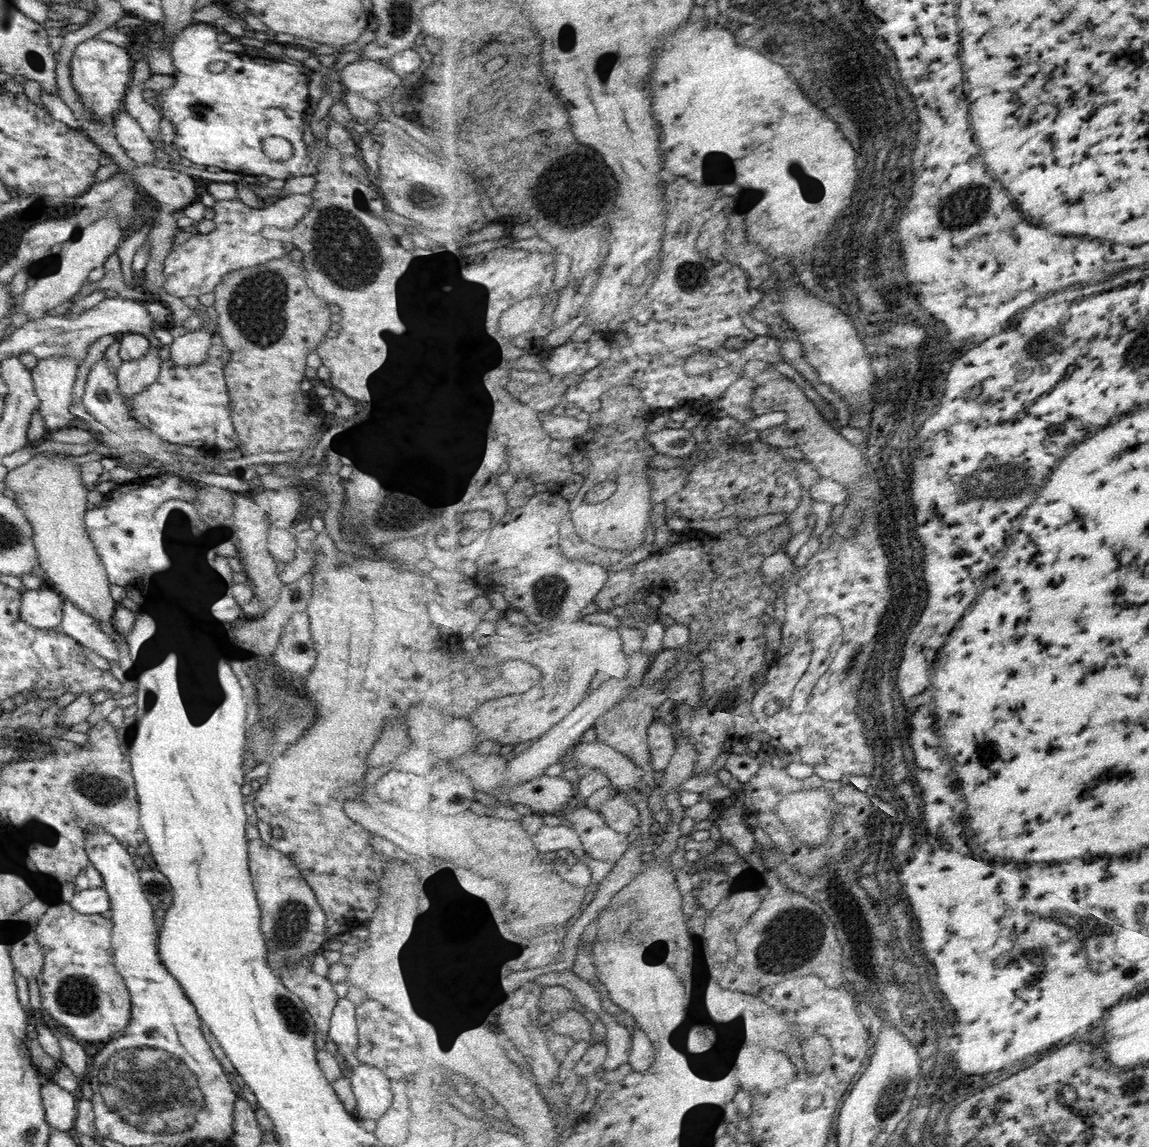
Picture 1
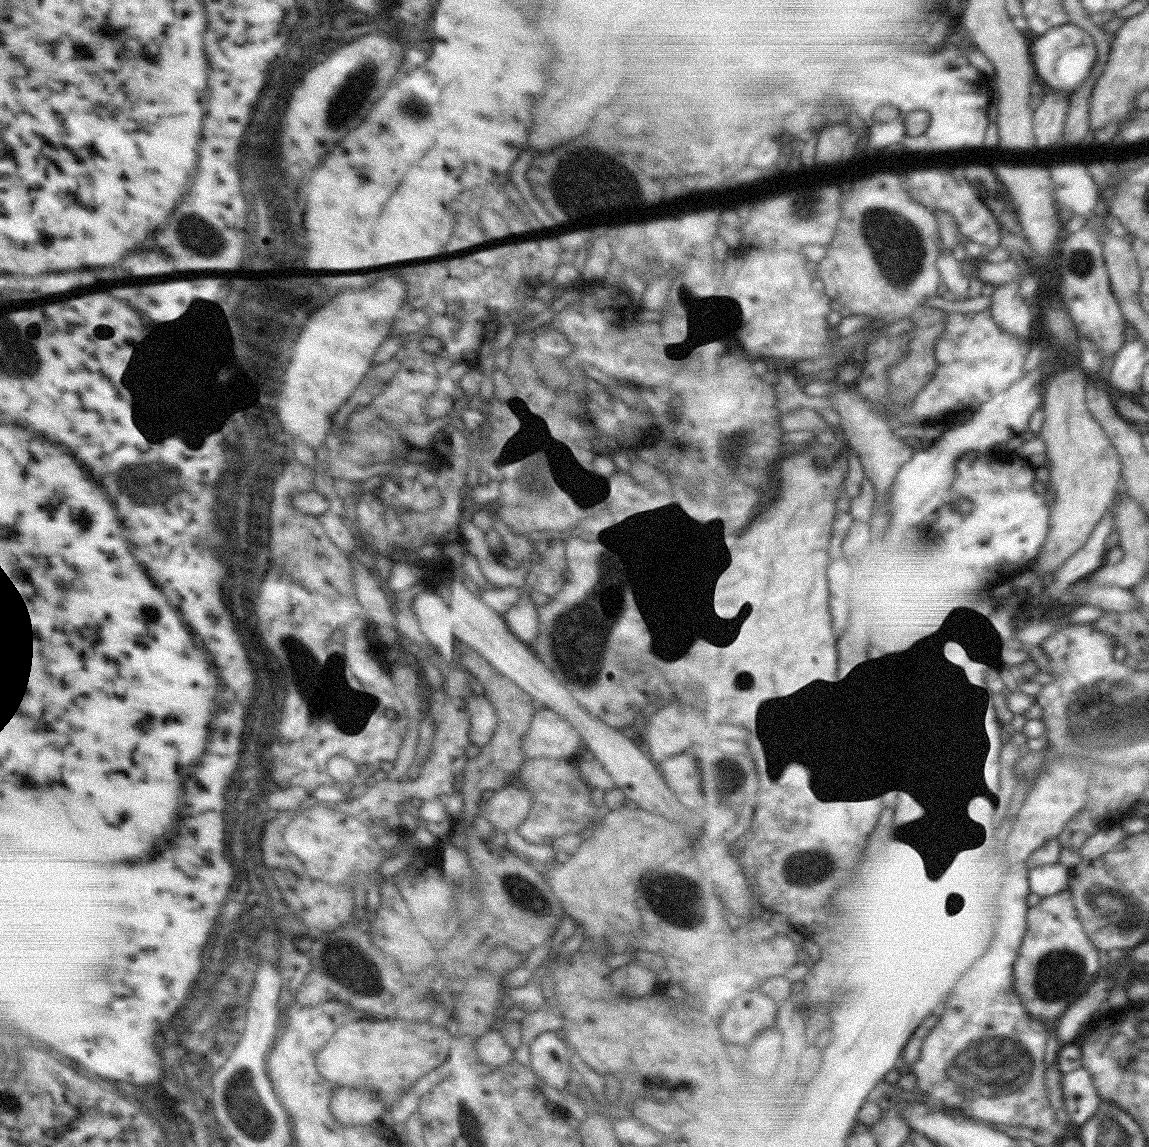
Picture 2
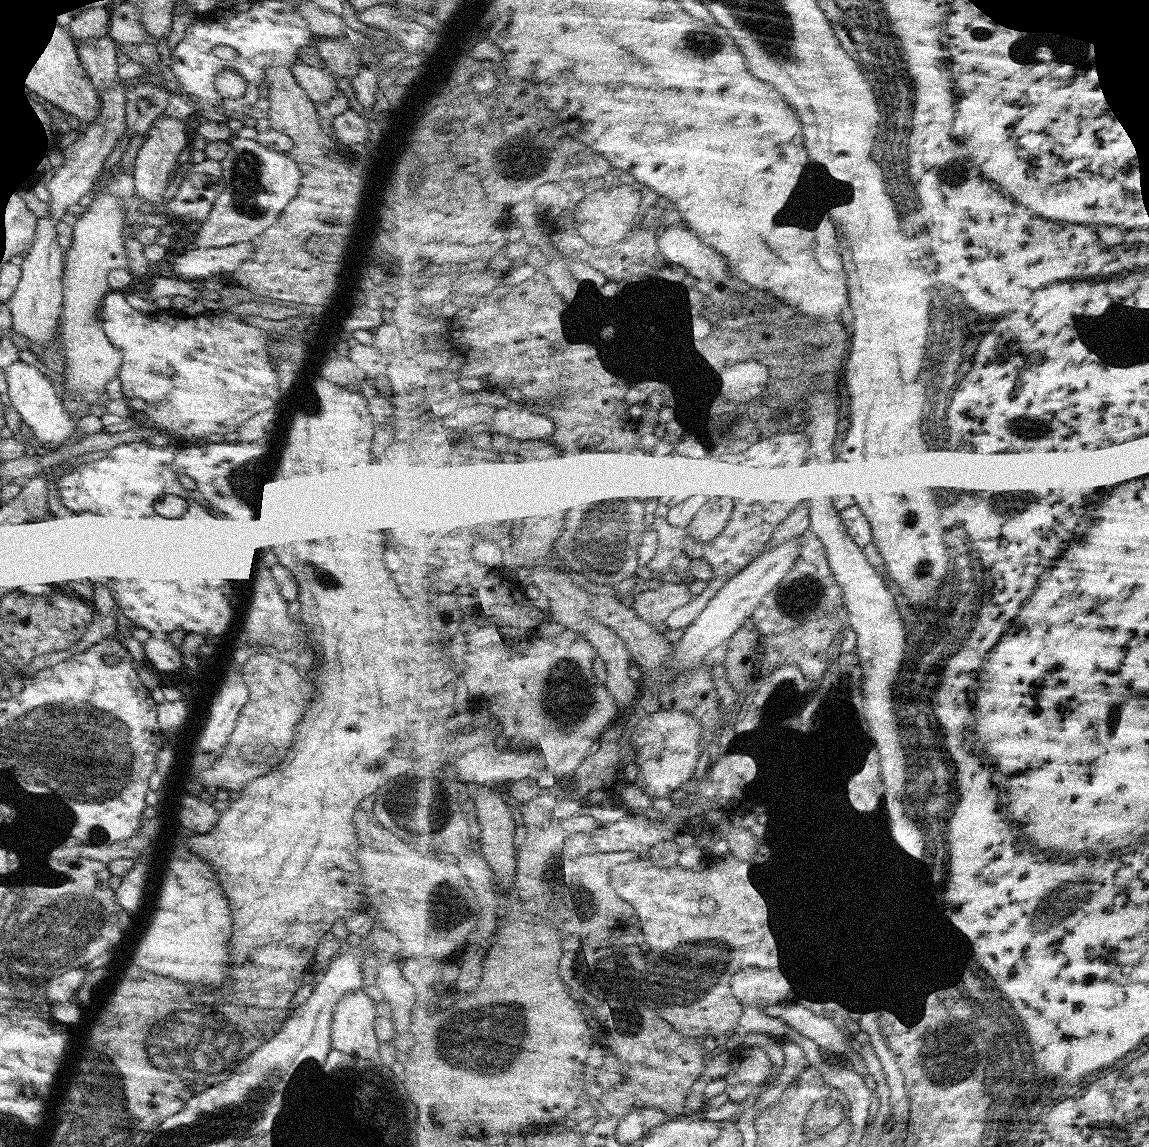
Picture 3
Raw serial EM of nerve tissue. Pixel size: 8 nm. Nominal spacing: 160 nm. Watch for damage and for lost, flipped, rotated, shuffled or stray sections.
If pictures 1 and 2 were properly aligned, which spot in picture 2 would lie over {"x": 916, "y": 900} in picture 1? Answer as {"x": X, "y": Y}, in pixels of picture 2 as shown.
{"x": 219, "y": 922}

